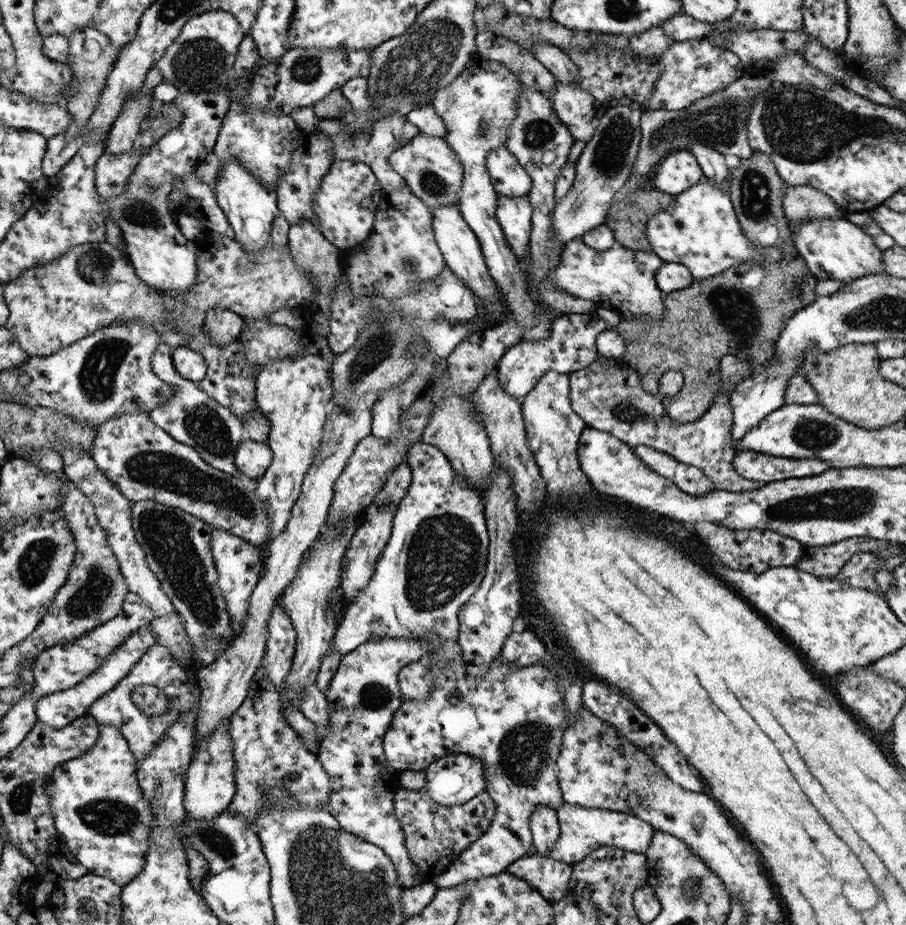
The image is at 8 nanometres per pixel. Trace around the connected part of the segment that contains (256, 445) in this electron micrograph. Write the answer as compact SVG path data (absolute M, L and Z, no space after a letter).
M244 440L237 446L235 467L238 475L245 474L250 479L258 480L264 476L274 460L274 452L265 442Z

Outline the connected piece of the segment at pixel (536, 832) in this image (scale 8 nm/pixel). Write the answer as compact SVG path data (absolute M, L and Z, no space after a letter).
M536 807L536 811L530 817L530 828L533 837L532 853L548 857L554 843L558 841L557 812L546 807Z

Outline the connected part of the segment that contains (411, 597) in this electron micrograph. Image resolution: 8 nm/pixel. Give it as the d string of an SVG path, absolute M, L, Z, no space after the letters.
M423 441L413 443L406 457L412 469L412 480L392 519L389 541L376 563L371 583L351 605L345 605L330 649L347 655L372 637L428 640L434 637L437 644L429 648L421 662L444 668L449 665L449 660L434 654L441 651L444 643L457 642L460 607L468 602L486 574L489 532L484 494L453 471L448 457L439 448Z

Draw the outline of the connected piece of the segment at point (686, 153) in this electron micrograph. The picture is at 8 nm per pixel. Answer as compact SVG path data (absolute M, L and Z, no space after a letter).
M687 149L668 154L655 169L650 186L662 192L677 195L704 178L696 157Z

